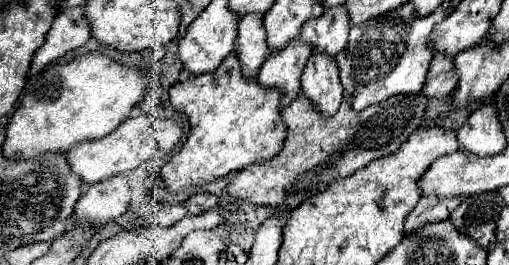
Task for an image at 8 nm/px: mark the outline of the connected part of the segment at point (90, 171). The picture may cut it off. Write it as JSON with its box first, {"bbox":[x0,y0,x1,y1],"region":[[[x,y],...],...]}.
{"bbox":[66,116,182,186],"region":[[[134,116],[124,120],[116,130],[112,130],[108,136],[100,140],[92,140],[88,144],[78,144],[66,154],[66,160],[70,164],[72,174],[76,174],[84,186],[108,180],[112,176],[124,176],[136,170],[142,162],[150,158],[162,158],[174,150],[182,136],[182,128],[176,120],[158,118],[158,116]]]}

